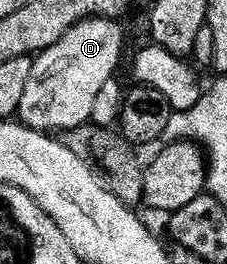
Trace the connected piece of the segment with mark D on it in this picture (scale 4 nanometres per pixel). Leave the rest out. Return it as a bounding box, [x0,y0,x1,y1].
[17,18,122,132]

